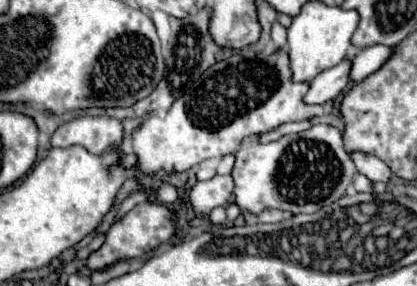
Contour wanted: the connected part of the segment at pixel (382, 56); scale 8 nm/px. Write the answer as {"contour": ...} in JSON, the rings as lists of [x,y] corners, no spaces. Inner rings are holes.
{"contour":[[[382,44],[368,46],[368,48],[360,50],[360,52],[356,52],[350,58],[352,60],[352,64],[350,64],[350,80],[352,82],[364,80],[372,72],[376,72],[390,58],[390,54],[392,54],[392,48],[382,46]]]}

